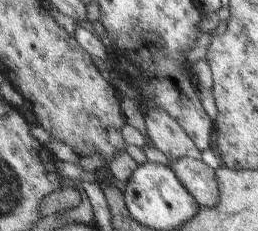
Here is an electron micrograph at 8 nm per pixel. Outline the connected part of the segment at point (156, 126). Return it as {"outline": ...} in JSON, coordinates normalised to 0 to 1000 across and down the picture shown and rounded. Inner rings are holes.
{"outline":[[[581,476],[558,489],[558,541],[543,545],[554,571],[581,597],[605,645],[616,645],[651,701],[674,701],[698,684],[775,693],[775,649],[736,610],[713,563],[640,481]]]}

